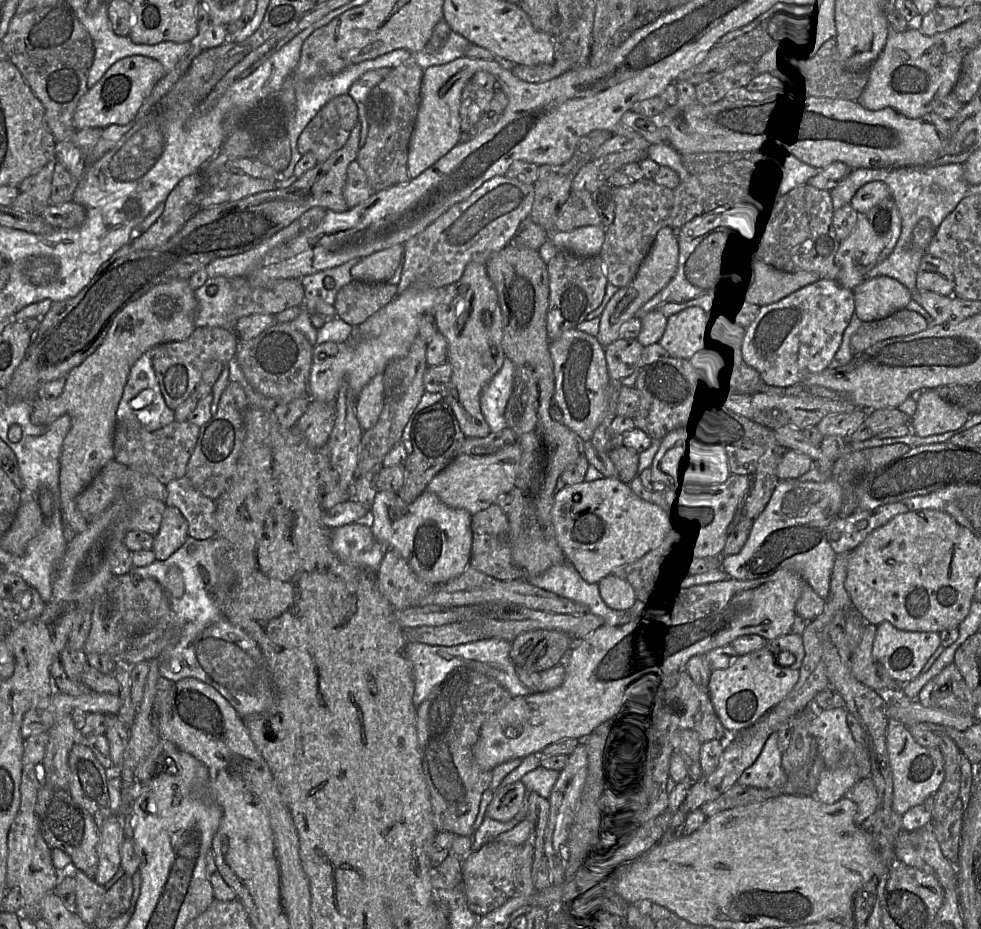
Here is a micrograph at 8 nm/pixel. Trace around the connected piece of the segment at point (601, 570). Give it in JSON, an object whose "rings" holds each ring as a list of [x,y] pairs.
{"rings":[[[618,477],[565,485],[554,495],[551,518],[567,561],[590,584],[599,584],[616,569],[642,558],[658,545],[670,526],[670,518],[661,507],[634,494]]]}

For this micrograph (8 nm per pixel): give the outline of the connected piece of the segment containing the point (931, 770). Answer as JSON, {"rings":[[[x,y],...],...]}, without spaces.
{"rings":[[[888,720],[887,723],[886,747],[893,777],[892,809],[902,816],[939,789],[944,779],[943,757],[938,747],[919,745],[911,735],[909,727],[894,720]]]}

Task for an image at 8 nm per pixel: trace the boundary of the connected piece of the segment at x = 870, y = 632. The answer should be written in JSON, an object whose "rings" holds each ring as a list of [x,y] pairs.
{"rings":[[[867,623],[861,640],[850,657],[854,677],[865,686],[877,691],[899,690],[904,684],[897,683],[873,656],[872,648],[876,636],[876,625]]]}

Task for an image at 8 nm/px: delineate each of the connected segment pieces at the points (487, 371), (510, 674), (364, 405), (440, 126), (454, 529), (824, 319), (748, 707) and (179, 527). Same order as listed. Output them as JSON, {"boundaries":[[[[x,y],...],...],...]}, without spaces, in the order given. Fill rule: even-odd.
{"boundaries":[[[[478,262],[468,263],[457,282],[439,290],[434,316],[438,331],[447,340],[447,362],[452,366],[452,375],[444,399],[452,408],[465,436],[483,438],[488,436],[491,430],[481,411],[481,393],[501,369],[506,358],[502,348],[504,326],[498,294],[485,264]],[[484,312],[491,314],[490,324],[483,322]]],[[[494,637],[454,646],[430,645],[408,641],[405,652],[412,665],[414,675],[414,705],[418,708],[434,688],[445,680],[450,672],[460,667],[474,670],[494,679],[512,697],[534,693],[521,682],[516,671],[516,666],[510,657],[511,647],[512,642]]],[[[384,372],[377,374],[357,397],[356,415],[363,431],[377,423],[384,405]]],[[[464,56],[445,64],[429,66],[424,69],[420,104],[408,146],[410,179],[418,177],[459,143],[461,132],[459,109],[462,90],[479,71],[488,72],[499,79],[502,72],[502,62],[497,58],[484,60]]],[[[425,490],[415,501],[407,504],[398,493],[378,491],[372,503],[369,518],[372,520],[372,532],[376,540],[388,546],[389,549],[396,550],[416,575],[435,584],[436,588],[457,578],[469,566],[473,543],[472,514],[464,509],[447,506],[432,492]]],[[[819,279],[818,281],[802,287],[801,289],[791,293],[777,302],[761,306],[756,317],[749,323],[749,325],[747,325],[746,336],[743,344],[743,355],[748,364],[757,370],[762,381],[767,385],[789,387],[796,384],[801,384],[803,379],[808,374],[821,372],[829,366],[838,347],[841,344],[843,332],[848,326],[854,312],[854,294],[852,290],[842,287],[836,280]]],[[[765,646],[744,656],[738,656],[726,669],[710,672],[708,692],[721,725],[726,733],[731,736],[752,726],[764,717],[790,693],[798,679],[799,670],[779,666],[777,656],[770,652],[768,646]]],[[[167,506],[163,513],[160,528],[156,535],[152,551],[156,560],[165,560],[177,551],[188,538],[188,522],[180,511]]]]}

